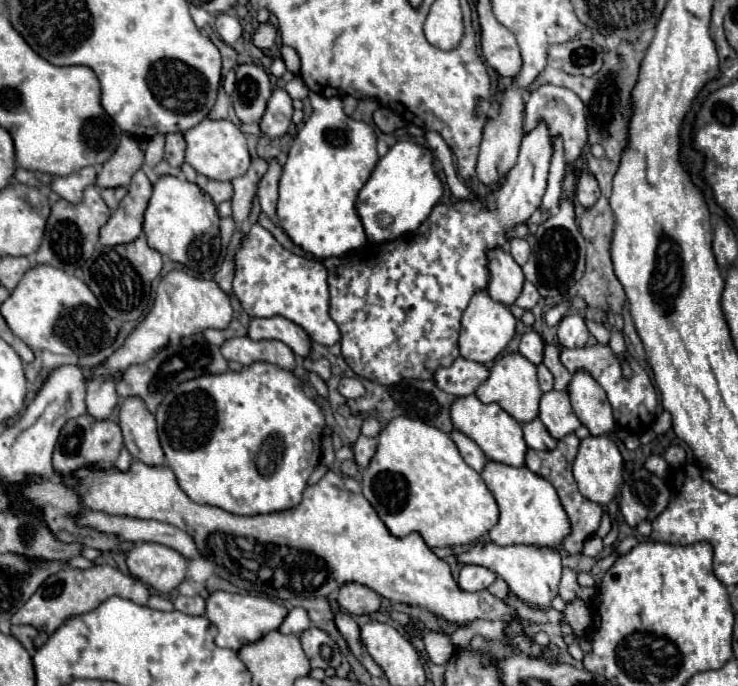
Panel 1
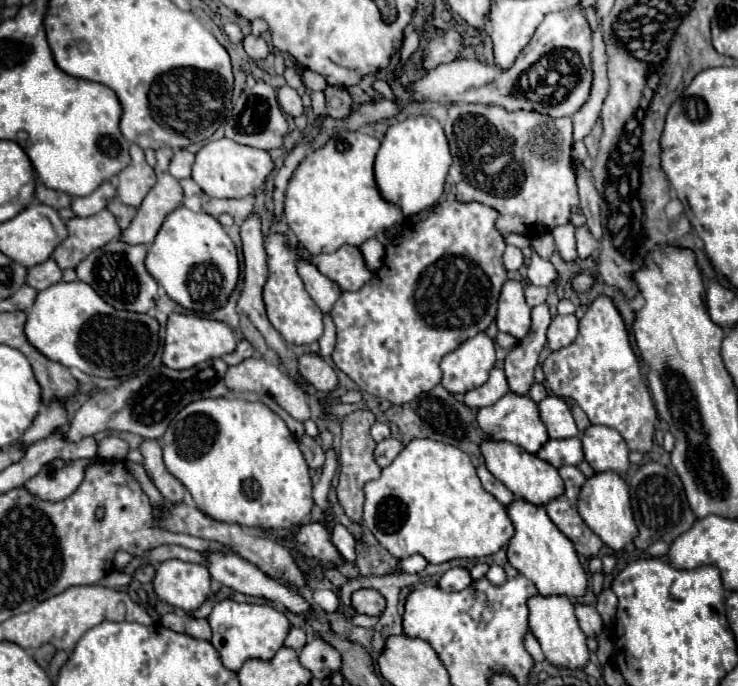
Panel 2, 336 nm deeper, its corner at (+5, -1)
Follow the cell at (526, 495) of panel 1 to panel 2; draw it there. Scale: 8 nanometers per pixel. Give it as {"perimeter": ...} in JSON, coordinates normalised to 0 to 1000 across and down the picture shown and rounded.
{"perimeter":[[[694,729],[686,738],[686,746],[696,764],[696,781],[688,787],[686,793],[686,805],[688,805],[688,819],[715,845],[721,845],[729,857],[732,866],[764,866],[764,869],[789,869],[794,863],[794,834],[786,825],[786,816],[780,810],[780,802],[775,799],[775,787],[770,787],[756,770],[753,764],[748,764],[748,758],[743,758],[743,749],[737,746],[737,738],[726,738],[721,732],[713,729]]]}

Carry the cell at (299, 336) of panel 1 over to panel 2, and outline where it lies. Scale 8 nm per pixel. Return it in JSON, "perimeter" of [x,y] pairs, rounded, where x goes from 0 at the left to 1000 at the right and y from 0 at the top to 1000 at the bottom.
{"perimeter":[[[412,516],[404,522],[407,548],[434,571],[447,571],[455,566],[455,542],[431,516]]]}

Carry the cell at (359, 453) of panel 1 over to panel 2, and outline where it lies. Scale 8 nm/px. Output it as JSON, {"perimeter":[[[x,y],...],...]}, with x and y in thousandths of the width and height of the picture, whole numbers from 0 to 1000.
{"perimeter":[[[523,638],[523,641],[512,644],[512,647],[509,647],[509,656],[507,656],[507,671],[509,671],[509,676],[512,676],[515,682],[526,679],[526,676],[539,665],[542,653],[545,653],[545,644],[537,641],[537,638]]]}

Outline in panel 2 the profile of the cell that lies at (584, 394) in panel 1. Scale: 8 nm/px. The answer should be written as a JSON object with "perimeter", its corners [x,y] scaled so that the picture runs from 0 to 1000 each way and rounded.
{"perimeter":[[[799,618],[789,633],[789,653],[791,668],[805,682],[805,688],[829,685],[835,691],[846,691],[854,679],[851,671],[851,650],[840,630],[824,621],[805,621]]]}

